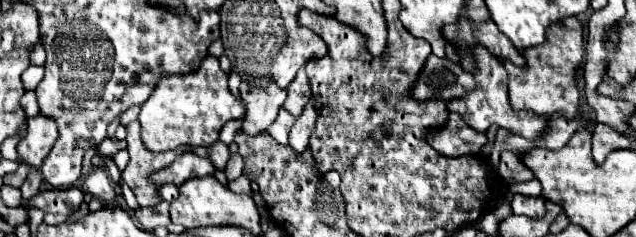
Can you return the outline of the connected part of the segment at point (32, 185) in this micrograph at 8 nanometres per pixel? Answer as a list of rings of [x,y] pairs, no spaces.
[[[27,165],[27,167],[29,167],[29,175],[27,175],[25,183],[21,185],[23,199],[29,199],[29,197],[33,197],[33,195],[39,191],[41,183],[43,183],[43,175],[39,173],[39,169],[35,169],[35,167],[31,167],[31,165]]]

